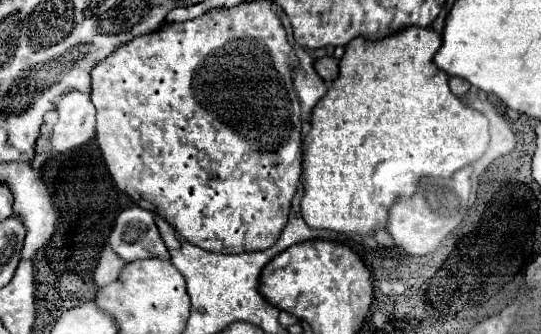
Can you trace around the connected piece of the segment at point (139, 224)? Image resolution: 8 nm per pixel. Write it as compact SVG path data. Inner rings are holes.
M129 207L117 217L115 229L109 235L109 247L125 261L139 259L169 259L169 251L163 245L155 217L141 207Z

